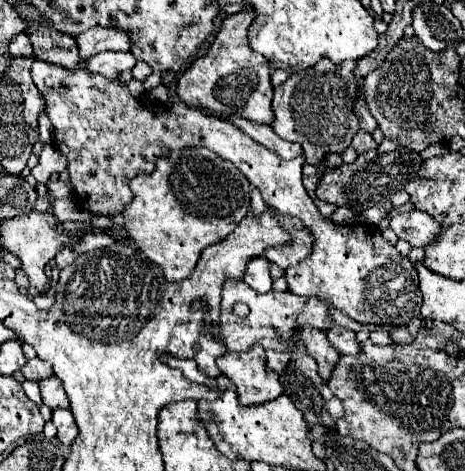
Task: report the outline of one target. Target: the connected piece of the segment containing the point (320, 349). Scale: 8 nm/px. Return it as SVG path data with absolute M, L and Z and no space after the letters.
M304 326L298 332L298 338L302 338L302 346L318 362L318 376L328 380L330 372L334 368L334 362L338 362L340 354L332 348L326 334L314 326Z

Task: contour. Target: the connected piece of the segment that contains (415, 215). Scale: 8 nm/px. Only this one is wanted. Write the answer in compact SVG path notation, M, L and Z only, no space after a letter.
M410 210L410 212L396 214L390 220L390 228L396 232L398 238L408 240L410 246L420 246L420 248L430 244L442 230L438 228L438 222L434 222L434 218L430 218L430 214L422 210Z

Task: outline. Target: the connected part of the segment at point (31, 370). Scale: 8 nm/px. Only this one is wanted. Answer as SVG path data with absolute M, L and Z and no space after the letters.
M32 358L28 360L24 366L22 366L22 374L26 380L44 380L44 378L50 378L52 376L52 370L50 370L50 364L48 362L42 362L40 358Z

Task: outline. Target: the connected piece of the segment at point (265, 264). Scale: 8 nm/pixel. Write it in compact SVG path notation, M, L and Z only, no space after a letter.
M250 258L250 262L246 264L244 282L248 282L258 292L268 292L272 288L270 262L266 258Z

